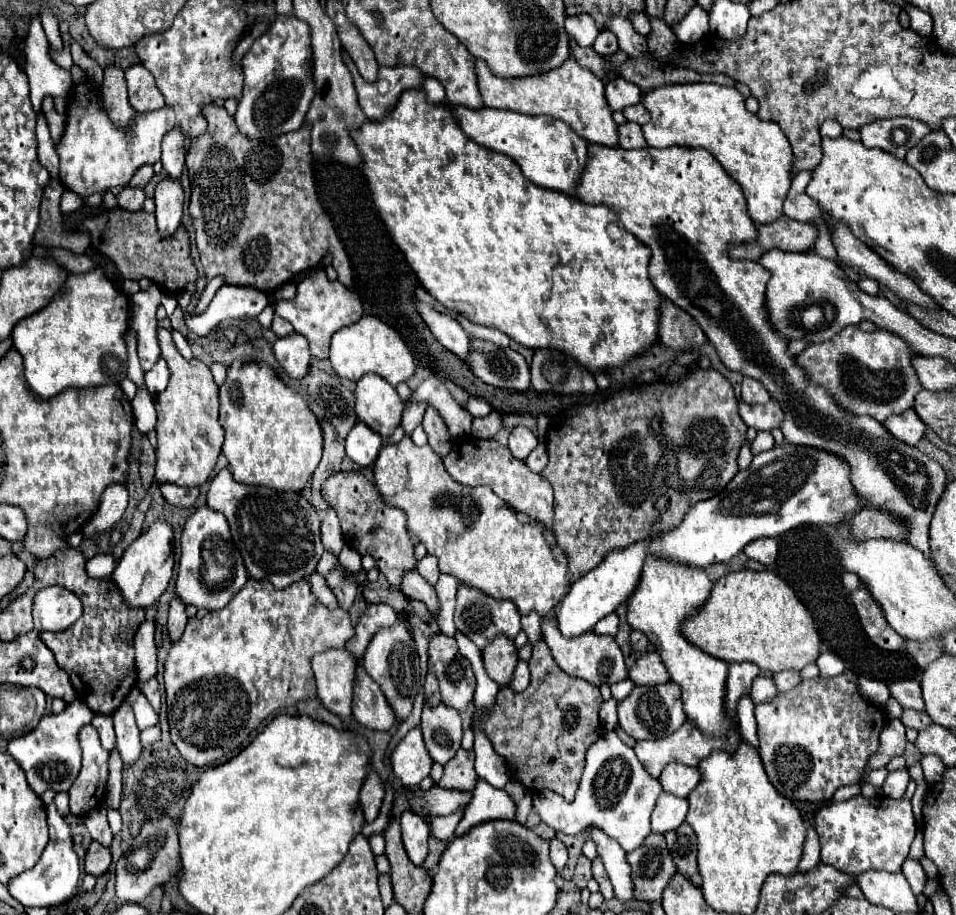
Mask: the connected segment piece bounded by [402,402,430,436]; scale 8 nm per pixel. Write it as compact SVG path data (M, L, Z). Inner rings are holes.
M416 402L416 404L406 406L404 416L402 416L402 426L404 426L404 430L406 430L408 436L410 436L412 430L422 422L422 416L424 416L424 412L426 412L428 406L430 406L428 402Z

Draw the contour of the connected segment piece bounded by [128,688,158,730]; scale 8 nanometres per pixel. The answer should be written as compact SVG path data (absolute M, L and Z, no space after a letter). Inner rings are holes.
M136 688L128 694L128 702L130 702L132 708L134 708L136 722L138 722L138 728L140 728L140 730L158 724L158 714L154 712L150 702L146 700L146 696L142 696Z

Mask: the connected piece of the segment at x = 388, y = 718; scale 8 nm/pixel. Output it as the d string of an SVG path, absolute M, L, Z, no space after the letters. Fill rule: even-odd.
M358 666L358 682L354 688L354 718L366 728L388 732L396 728L400 722L396 712L384 698L380 686L366 674L362 666Z

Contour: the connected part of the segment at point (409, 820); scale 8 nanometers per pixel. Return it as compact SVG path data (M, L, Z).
M410 810L400 816L400 826L402 826L402 842L408 852L408 858L416 866L420 866L424 862L424 858L428 856L430 828L422 816L418 816Z

